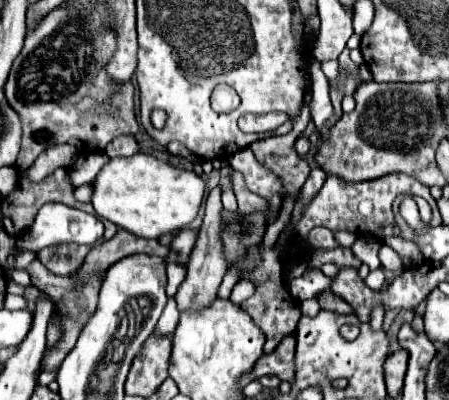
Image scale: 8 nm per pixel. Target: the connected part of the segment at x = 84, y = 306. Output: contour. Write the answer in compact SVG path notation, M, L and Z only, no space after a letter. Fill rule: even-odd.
M24 252L16 258L16 264L18 268L26 268L26 272L30 274L30 282L32 286L44 290L46 294L52 296L54 304L60 308L60 316L62 316L62 340L56 344L54 350L50 350L46 356L44 356L44 368L46 370L52 370L52 368L58 368L64 360L64 356L74 348L78 336L80 336L80 330L84 328L84 324L88 322L88 318L94 314L96 310L96 304L98 304L98 290L100 290L100 284L104 280L104 274L92 274L86 282L78 282L76 276L66 276L66 278L58 278L56 274L52 274L42 262L34 262L38 258L38 254L34 252Z

